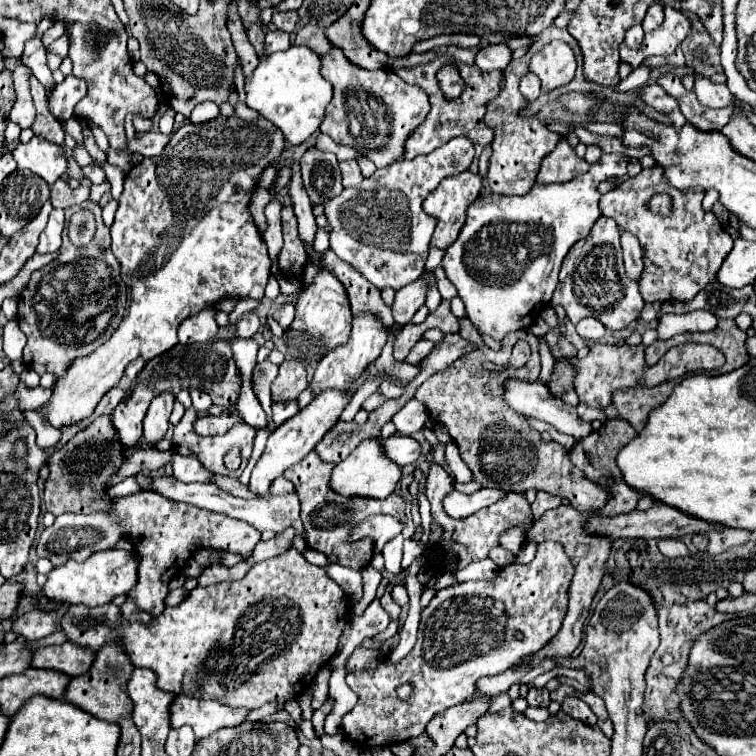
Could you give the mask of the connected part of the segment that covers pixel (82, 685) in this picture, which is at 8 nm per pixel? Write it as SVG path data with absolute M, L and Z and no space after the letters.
M109 643L97 653L97 657L93 661L93 669L89 669L89 673L85 673L85 677L71 677L63 697L65 697L65 701L81 707L83 711L87 711L99 719L117 723L121 717L131 717L131 699L125 693L125 685L127 685L127 679L131 677L133 669L135 667L131 665L131 661L123 653L123 649L119 649L117 643Z

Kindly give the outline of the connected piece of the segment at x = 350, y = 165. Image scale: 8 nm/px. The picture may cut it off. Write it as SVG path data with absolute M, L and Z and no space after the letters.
M339 161L339 165L341 165L341 177L343 177L345 187L351 187L351 185L355 187L363 181L357 161Z

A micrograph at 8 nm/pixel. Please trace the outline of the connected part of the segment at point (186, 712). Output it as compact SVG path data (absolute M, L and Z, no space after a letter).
M177 695L177 699L173 699L173 705L169 707L171 715L169 723L171 729L179 729L181 725L191 725L197 741L201 741L223 727L235 727L243 723L247 713L249 711L245 709L231 709L217 701Z

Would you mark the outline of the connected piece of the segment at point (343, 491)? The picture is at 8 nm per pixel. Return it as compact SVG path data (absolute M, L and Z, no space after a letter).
M367 439L363 441L345 461L337 463L333 467L329 485L335 493L343 497L373 497L373 499L385 499L391 495L401 479L401 467L391 463L381 447L381 439Z

